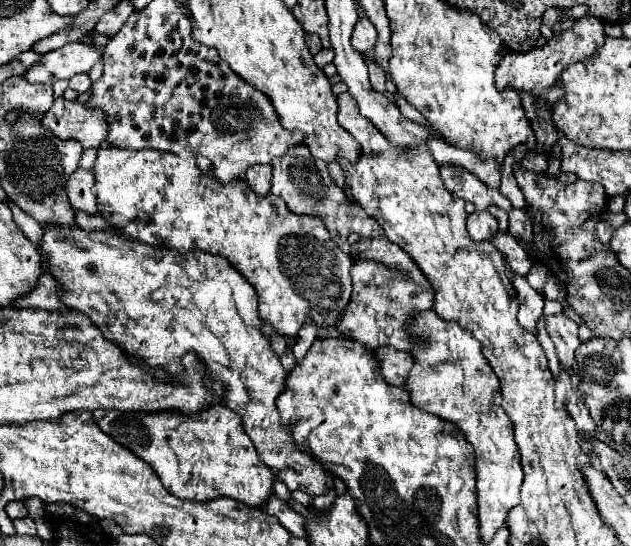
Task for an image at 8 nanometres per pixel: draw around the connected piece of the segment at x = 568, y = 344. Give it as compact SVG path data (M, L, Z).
M546 317L546 331L548 331L552 343L556 345L560 365L566 371L572 371L574 351L580 345L578 325L568 317Z

